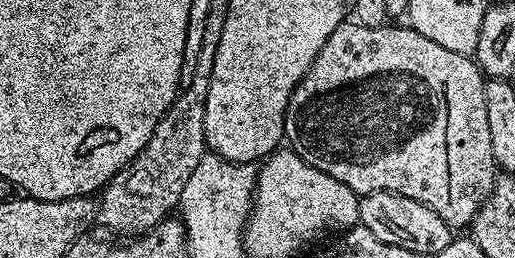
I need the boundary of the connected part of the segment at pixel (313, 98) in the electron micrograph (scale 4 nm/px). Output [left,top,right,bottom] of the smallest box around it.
[283,22,497,229]

